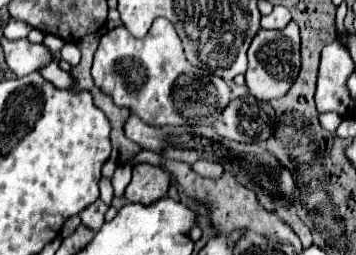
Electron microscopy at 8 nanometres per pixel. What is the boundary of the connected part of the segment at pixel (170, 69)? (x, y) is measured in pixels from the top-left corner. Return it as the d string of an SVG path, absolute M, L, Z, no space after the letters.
M157 18L145 38L133 38L123 26L101 36L91 76L101 92L153 126L213 124L231 100L231 88L215 74L187 62L181 40L167 18Z

